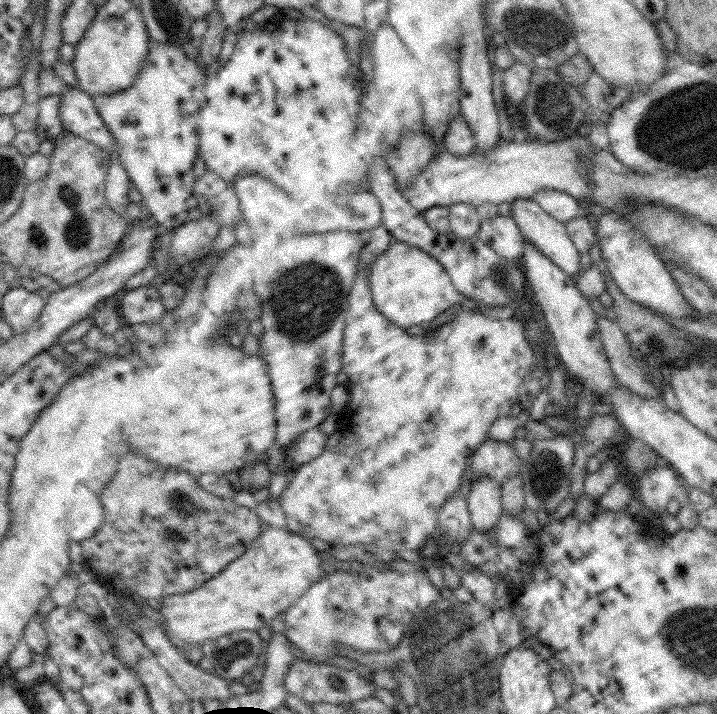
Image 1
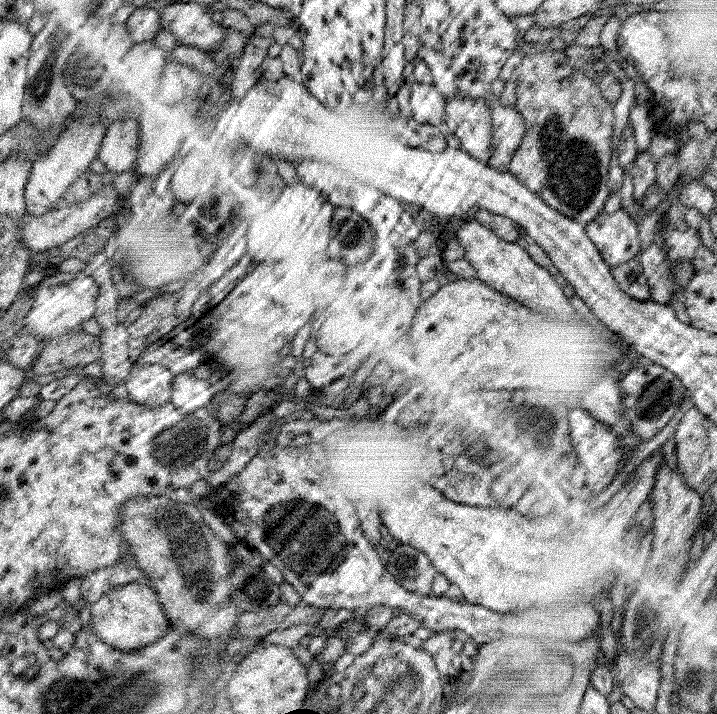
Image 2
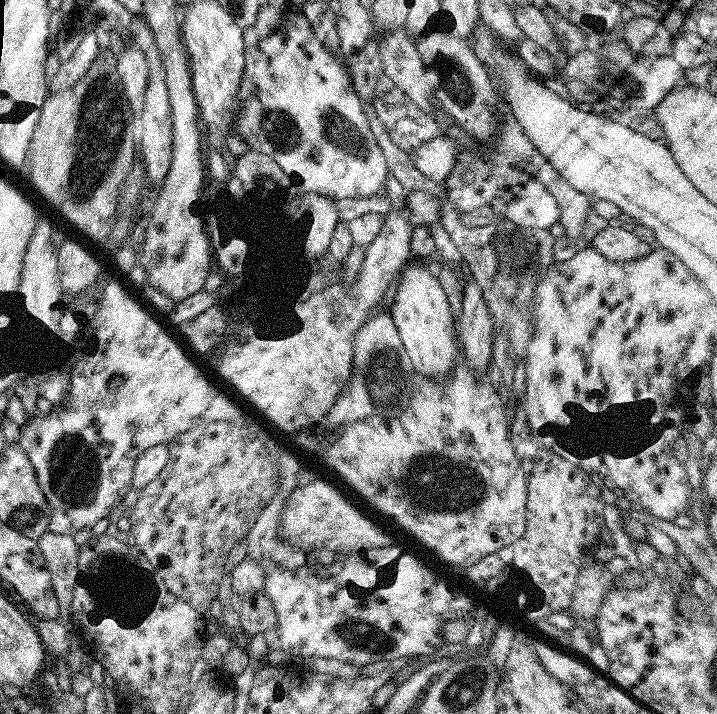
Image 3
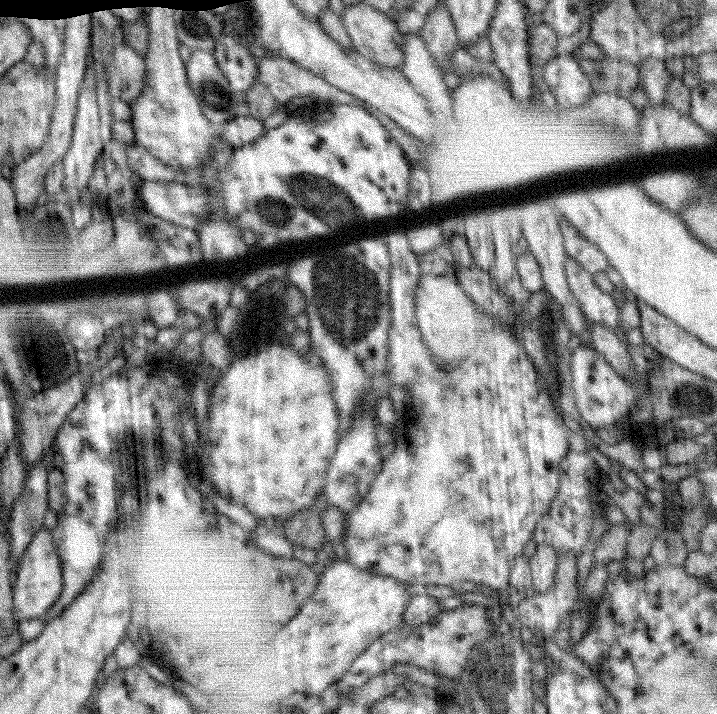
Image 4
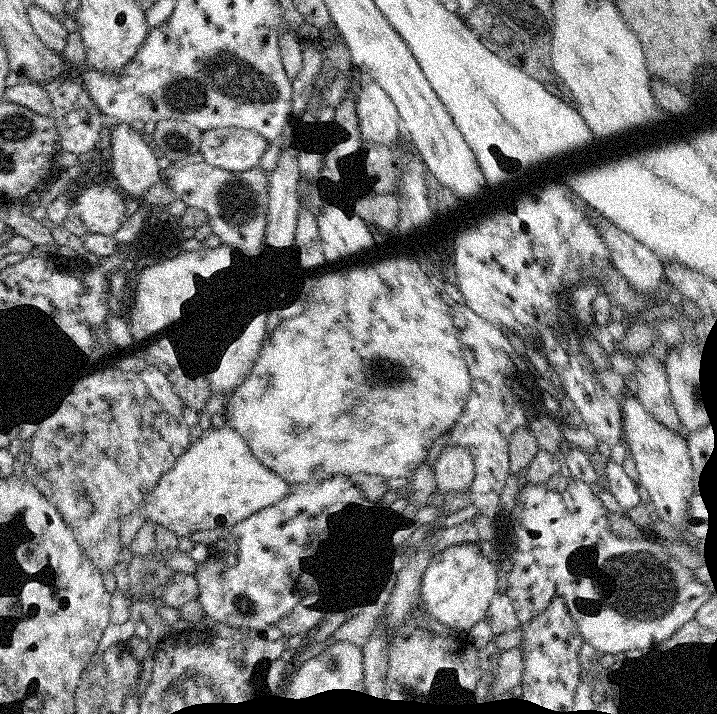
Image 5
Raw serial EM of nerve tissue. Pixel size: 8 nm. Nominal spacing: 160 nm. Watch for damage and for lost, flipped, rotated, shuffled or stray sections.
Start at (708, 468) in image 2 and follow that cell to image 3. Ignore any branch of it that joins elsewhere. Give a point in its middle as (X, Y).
(16, 499)

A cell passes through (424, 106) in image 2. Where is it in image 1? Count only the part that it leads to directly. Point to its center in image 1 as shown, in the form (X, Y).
(218, 199)

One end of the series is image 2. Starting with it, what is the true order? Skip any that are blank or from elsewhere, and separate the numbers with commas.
2, 1, 4, 5, 3

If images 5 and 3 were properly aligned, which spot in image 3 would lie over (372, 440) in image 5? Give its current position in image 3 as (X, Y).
(434, 540)

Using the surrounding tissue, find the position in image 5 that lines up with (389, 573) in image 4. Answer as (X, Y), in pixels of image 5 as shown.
(259, 456)

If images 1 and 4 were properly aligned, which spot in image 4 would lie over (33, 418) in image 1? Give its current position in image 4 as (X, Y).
(115, 430)

